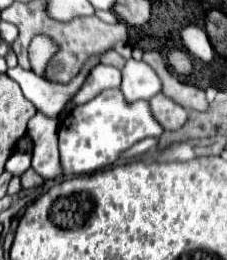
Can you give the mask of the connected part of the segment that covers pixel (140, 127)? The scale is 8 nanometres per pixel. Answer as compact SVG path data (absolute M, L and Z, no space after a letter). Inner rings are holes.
M105 90L87 104L81 104L69 112L59 128L59 158L61 158L61 176L91 174L99 168L113 164L123 150L133 146L143 138L159 138L163 128L151 116L149 104L145 100L127 102L119 90Z

